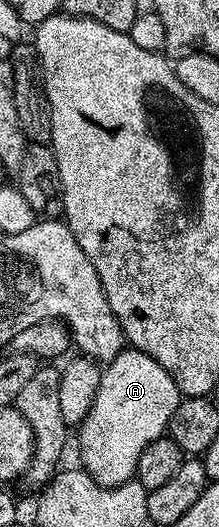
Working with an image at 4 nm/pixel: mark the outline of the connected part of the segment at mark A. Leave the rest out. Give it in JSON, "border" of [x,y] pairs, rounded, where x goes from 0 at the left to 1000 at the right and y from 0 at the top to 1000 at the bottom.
{"border":[[[553,664],[475,691],[434,769],[365,806],[365,884],[479,924],[534,924],[612,907],[653,852],[767,820],[781,784],[831,755],[826,740],[726,685],[648,666]]]}

